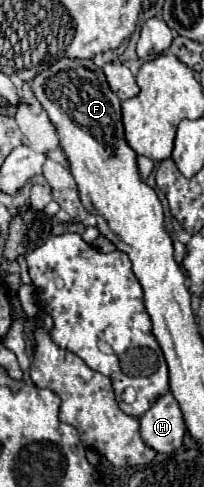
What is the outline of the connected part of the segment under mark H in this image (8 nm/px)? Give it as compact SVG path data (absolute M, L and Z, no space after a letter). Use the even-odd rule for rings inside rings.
M167 393L141 417L141 439L157 453L173 453L183 445L183 437L185 423L179 403Z

